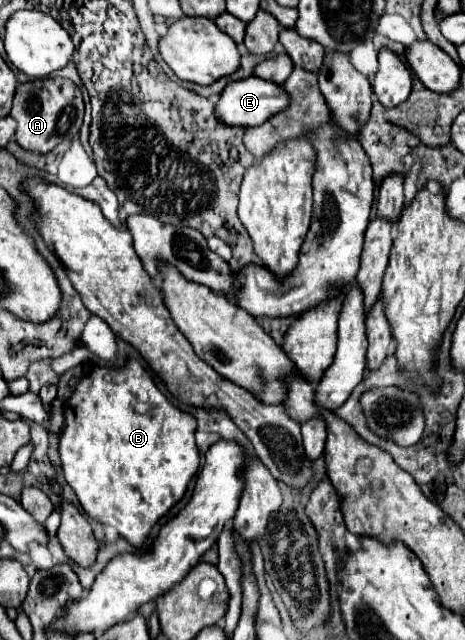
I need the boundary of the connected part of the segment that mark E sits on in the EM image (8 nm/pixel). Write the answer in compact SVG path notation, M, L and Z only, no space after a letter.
M249 77L241 81L233 81L225 87L217 101L217 117L225 125L239 125L239 127L255 127L265 123L269 117L285 111L291 105L289 95L285 93L283 85L273 85L271 81L261 81L261 77Z

